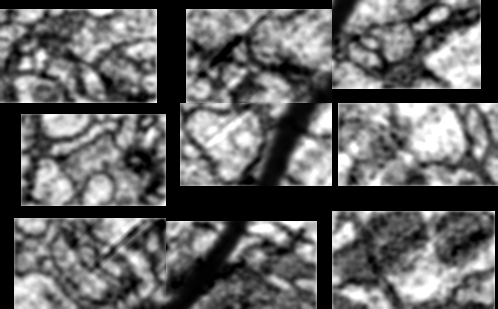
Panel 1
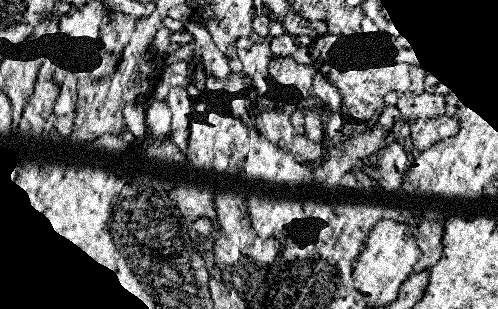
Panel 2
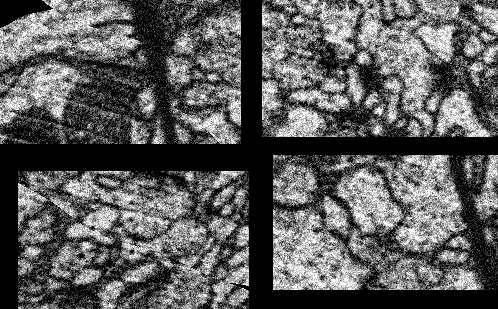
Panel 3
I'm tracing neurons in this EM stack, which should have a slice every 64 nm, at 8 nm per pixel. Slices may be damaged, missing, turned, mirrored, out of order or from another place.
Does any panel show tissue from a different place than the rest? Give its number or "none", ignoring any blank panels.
none

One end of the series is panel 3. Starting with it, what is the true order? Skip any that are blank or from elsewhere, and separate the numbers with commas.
3, 2, 1

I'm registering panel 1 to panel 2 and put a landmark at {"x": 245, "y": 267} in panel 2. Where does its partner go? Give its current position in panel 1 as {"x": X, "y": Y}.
{"x": 343, "y": 262}

